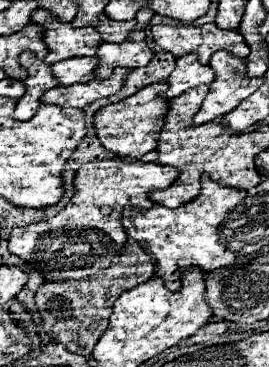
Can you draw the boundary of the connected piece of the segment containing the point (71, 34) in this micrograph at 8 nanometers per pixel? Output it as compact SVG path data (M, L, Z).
M68 22L60 24L60 28L48 28L44 40L48 40L50 46L50 52L44 58L46 64L54 64L74 56L94 56L98 46L104 42L96 28L74 28Z

